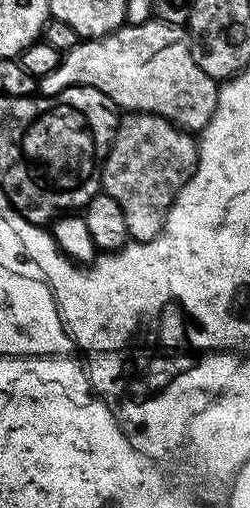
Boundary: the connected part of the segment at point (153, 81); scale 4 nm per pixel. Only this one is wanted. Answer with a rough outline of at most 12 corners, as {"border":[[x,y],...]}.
{"border":[[183,26],[80,40],[53,75],[120,111],[201,132],[220,83]]}

